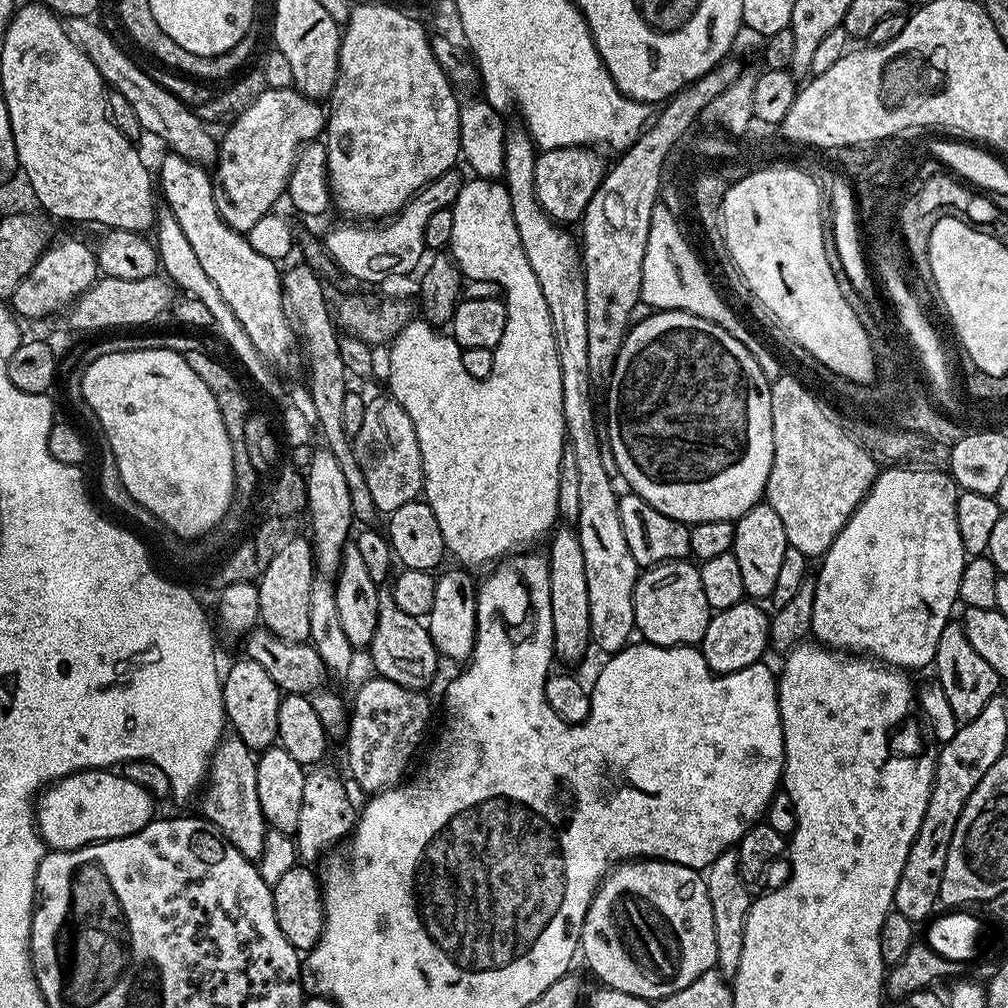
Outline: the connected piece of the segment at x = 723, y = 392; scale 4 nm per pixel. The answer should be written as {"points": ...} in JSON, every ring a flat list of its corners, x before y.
{"points":[[656,310,645,317,644,320,635,321,629,327,627,336,624,337,620,353,616,359,616,365,612,371,612,380,608,383,606,395,608,395,608,432,606,428,606,441,614,450,617,459,618,470,623,482,629,484,631,491,650,502,654,510,662,510,675,520,681,520,686,525,701,524,702,522,714,522,715,520,739,520,742,514,746,514,756,504,761,503,764,496,764,487,770,474,770,466,774,462,774,430,772,429,772,415,770,414,770,390,772,385,762,374,762,366,722,326,710,322,706,318,698,318,689,312,666,312]]}

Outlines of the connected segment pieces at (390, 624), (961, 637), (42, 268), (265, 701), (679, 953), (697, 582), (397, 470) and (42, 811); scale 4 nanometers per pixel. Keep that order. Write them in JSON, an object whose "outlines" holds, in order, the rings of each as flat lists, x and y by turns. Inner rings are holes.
{"outlines":[[[381,591,378,598,378,626,370,645,375,675,382,680,398,682,398,686,427,689,436,676,438,653,428,633,428,625,421,617,404,613,394,602,391,591]],[[949,622,942,630,942,638,938,638,938,650,934,661,934,679,944,691,946,702,950,702,950,710,957,722,973,720,982,714,982,706,990,702,992,696,1001,691,1002,681,994,669,970,646,970,638,966,638,963,623]],[[60,240,49,243,38,258,38,262,18,282,10,298,10,308,17,317,25,316,28,320,40,320,43,316,52,316,56,311,67,309,98,279,96,253,87,248,80,240]],[[241,658,237,664,232,664,222,676,222,698,224,699,224,715,231,731,253,752,259,754,265,748,277,743,278,706,281,698,280,687,266,674,263,666,247,658]],[[637,858,616,865,605,876,600,887,596,889,594,898,586,910,586,918,582,922,579,951,582,953,582,960,584,956,589,970,600,979,599,983,603,987,622,990,626,994,634,994,638,998,649,1002,659,1002,664,996,669,996,678,990,683,990,686,986,690,986,690,982,694,982,694,978,698,978,716,968,716,955,718,954,718,946,714,943,714,910,710,910,710,894,706,890,704,876,695,868,678,866,674,862,666,862,665,860]],[[691,559,655,564,637,575,634,586,635,631,639,635,641,632,647,643,663,648,699,645,713,611,702,591,700,569]],[[391,395,376,396,364,405,362,430,354,437,354,447,358,466,362,466,362,478,366,478,366,486,370,489,370,498,374,498,377,513,391,514,398,506,406,506,406,502,417,499,424,491,424,471,422,470,422,454,418,450,418,434,414,434,414,422,410,422,410,414,402,410,397,400]],[[87,768,84,772,75,772,55,781,39,793,34,804,34,819,41,840,49,849,57,852,69,852,75,848,85,848,87,844,99,844,102,840,117,840,142,831,154,819,152,813,154,797,137,782,132,782,116,770]]]}

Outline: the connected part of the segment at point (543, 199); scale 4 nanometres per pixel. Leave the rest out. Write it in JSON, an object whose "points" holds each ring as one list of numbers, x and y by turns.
{"points":[[562,146,545,148,537,155,536,197,553,220,572,226,575,220,577,223,583,217,590,198,594,198,594,190,598,190,604,180,606,163,599,154,592,146]]}

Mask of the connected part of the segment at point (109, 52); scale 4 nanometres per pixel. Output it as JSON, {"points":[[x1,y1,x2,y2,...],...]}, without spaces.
{"points":[[69,16,66,27,72,39,90,58,98,72,102,74,105,85,122,94,130,102,134,114,138,114,138,122,145,133,157,136,164,144,169,144,171,151,177,156,186,158,195,164,212,166,216,163,218,140,211,136,209,125,205,124,189,105,183,104,177,96,170,94,153,78,151,71,139,68,134,61,118,46,117,42,104,28,95,24,95,19,86,16]]}

